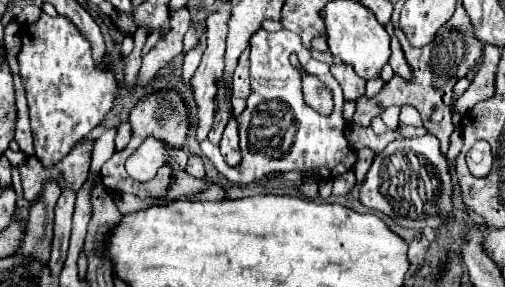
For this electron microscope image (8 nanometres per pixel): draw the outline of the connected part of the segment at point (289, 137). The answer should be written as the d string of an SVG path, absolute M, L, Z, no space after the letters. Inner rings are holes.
M257 29L249 45L251 45L251 95L247 97L245 111L237 117L243 161L237 169L229 169L229 165L223 161L219 148L210 144L209 139L200 142L202 153L213 162L217 171L227 181L237 185L247 185L259 177L279 171L315 171L321 179L335 179L351 171L357 161L357 155L343 135L345 121L341 117L341 109L345 99L339 89L339 83L329 71L329 65L315 61L311 53L303 49L299 35L287 29L275 33ZM291 51L297 51L299 55L297 69L289 63ZM303 73L315 75L319 81L325 83L325 87L331 89L333 111L329 117L317 113L303 101L301 91Z

